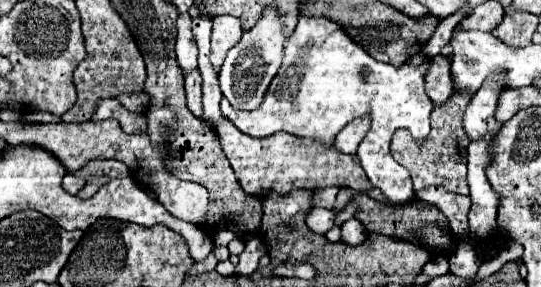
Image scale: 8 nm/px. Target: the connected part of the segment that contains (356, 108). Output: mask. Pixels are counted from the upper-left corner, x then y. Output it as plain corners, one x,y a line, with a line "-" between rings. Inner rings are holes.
300,17
286,43
282,67
272,79
260,107
254,111
240,111
224,97
220,109
224,117
250,137
268,137
286,131
302,139
318,139
326,147
332,147
336,133
344,125
356,117
368,115
372,125
364,137
364,155
360,155
360,163
374,187
382,189
392,203
402,203
414,195
414,189
410,173
390,155
390,139
400,127
406,127
416,137
426,137
430,133
430,99
424,91
428,67
428,59
416,67
410,63
402,67
386,65
352,43
340,25
324,17

